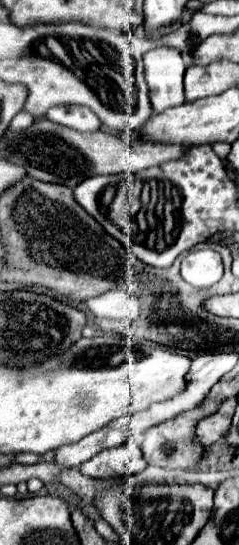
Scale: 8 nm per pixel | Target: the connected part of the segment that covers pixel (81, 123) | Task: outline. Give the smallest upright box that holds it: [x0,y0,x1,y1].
[47,105,101,133]

